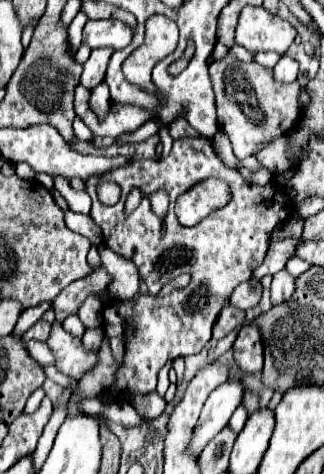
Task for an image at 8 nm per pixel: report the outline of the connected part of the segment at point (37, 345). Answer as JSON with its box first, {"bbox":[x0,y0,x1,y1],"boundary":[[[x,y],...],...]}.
{"bbox":[25,340,55,366],"boundary":[[[29,340],[29,342],[25,342],[25,346],[27,346],[29,356],[31,356],[35,362],[39,362],[41,366],[53,364],[53,360],[55,360],[55,358],[53,358],[51,350],[47,350],[45,342],[41,342],[41,340]]]}

